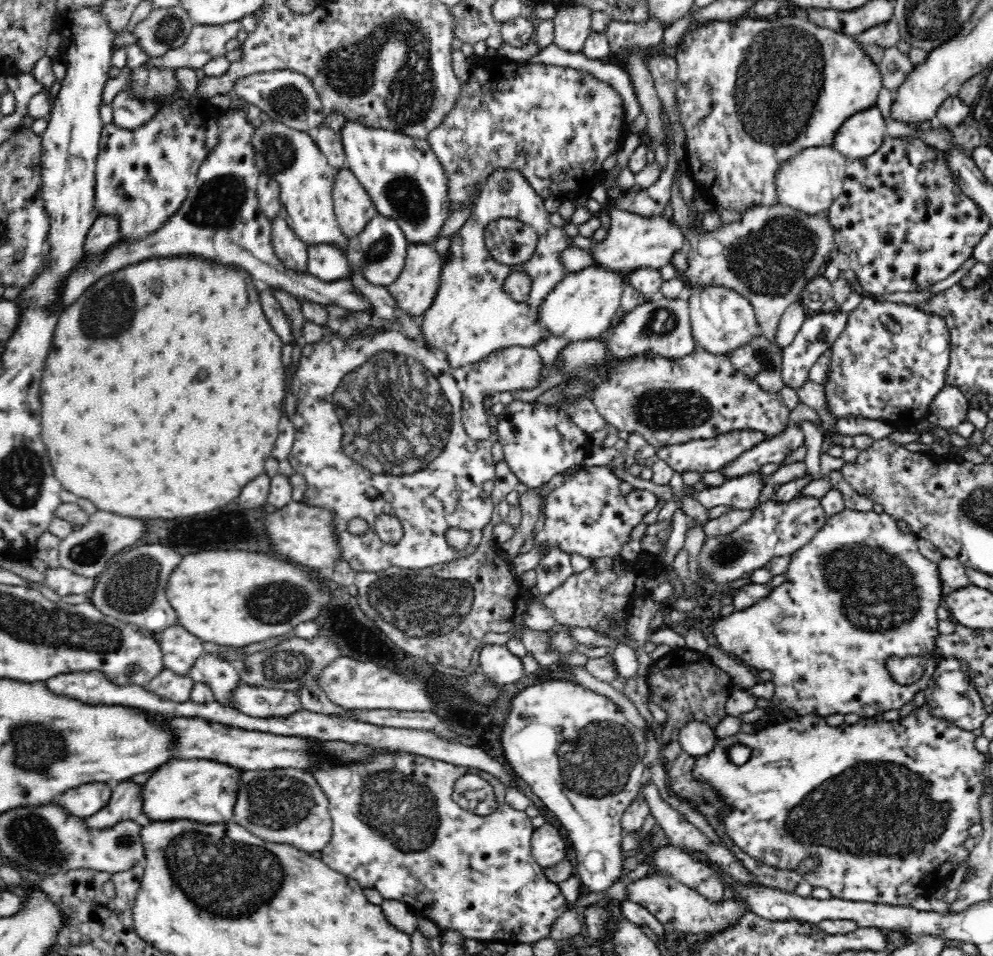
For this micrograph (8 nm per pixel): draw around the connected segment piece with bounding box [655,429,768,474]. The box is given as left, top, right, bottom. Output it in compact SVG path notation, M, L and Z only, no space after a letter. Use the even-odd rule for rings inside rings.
M744 429L730 431L706 440L698 439L684 444L658 448L655 453L662 460L666 461L673 468L674 472L680 474L686 471L712 472L712 470L720 471L720 468L723 468L732 460L736 460L740 454L752 450L760 442L768 443L768 435L754 429Z

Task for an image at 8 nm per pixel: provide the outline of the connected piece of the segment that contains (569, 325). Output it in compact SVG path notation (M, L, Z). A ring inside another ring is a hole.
M593 266L583 268L578 272L568 273L559 280L548 296L541 300L537 308L538 323L549 332L549 336L564 338L566 342L574 343L599 339L604 332L611 328L611 320L616 308L620 306L620 296L622 296L625 282L626 278L619 276L619 274Z

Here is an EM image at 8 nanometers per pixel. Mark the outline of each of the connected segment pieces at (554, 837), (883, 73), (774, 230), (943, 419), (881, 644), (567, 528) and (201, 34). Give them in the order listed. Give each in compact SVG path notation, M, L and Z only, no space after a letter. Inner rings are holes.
M552 823L535 827L530 846L534 861L545 870L566 861L566 841Z
M895 47L886 49L878 67L882 85L893 93L897 92L914 68L906 53L898 51Z
M777 201L770 206L753 205L745 211L741 219L728 222L727 224L721 224L719 227L707 233L700 233L699 231L696 231L696 228L692 225L684 226L683 233L691 243L691 251L688 252L688 272L686 272L688 273L688 276L686 277L688 277L688 279L692 279L692 283L702 283L702 286L720 285L738 291L738 293L744 295L746 299L750 301L750 304L754 306L754 312L756 313L757 320L760 324L760 335L766 340L769 340L772 344L778 345L780 349L782 348L779 346L778 341L776 341L776 332L780 316L782 316L782 313L786 310L786 308L788 308L788 306L790 306L790 304L801 300L802 290L806 288L806 284L823 272L828 260L837 251L837 244L834 240L834 227L830 224L828 212L822 211L816 214L808 214L804 213L802 210L784 205L780 203L780 201Z
M946 384L930 404L926 419L938 429L955 430L968 419L968 399L958 388Z
M844 509L832 516L829 516L823 528L814 534L813 540L809 544L802 546L802 549L794 552L786 570L786 578L780 586L772 589L772 592L764 598L760 598L758 603L752 604L750 608L743 611L736 611L727 616L723 616L714 625L714 636L718 640L718 646L727 655L735 658L740 664L747 666L754 672L768 670L772 673L774 683L774 693L769 700L778 708L790 708L798 716L805 714L816 714L823 717L830 714L858 714L861 718L875 717L876 714L883 714L895 708L900 710L902 706L912 702L918 692L922 692L934 675L934 672L945 660L938 649L936 638L940 636L938 630L938 616L936 612L942 604L944 590L942 579L940 579L938 563L927 560L920 554L917 545L917 537L903 534L898 530L895 520L888 513L876 513L875 511L857 511ZM920 657L924 660L925 672L923 676L912 684L900 684L892 679L888 671L890 658L911 658Z
M610 465L584 467L580 470L580 472L578 472L577 475L570 475L562 486L555 488L547 496L545 496L545 505L543 506L544 528L542 528L542 532L539 535L542 542L547 543L550 547L558 548L568 555L576 554L578 556L585 557L590 562L597 559L621 559L621 552L624 545L631 541L632 532L636 526L643 522L644 515L648 514L648 512L655 507L658 496L650 492L650 490L642 489L632 489L627 494L623 494L617 485L618 479L615 476L612 476Z
M239 21L222 26L194 24L184 45L169 51L160 59L149 58L148 62L159 68L172 68L176 71L183 68L193 71L203 69L212 58L224 54L228 40L242 33Z

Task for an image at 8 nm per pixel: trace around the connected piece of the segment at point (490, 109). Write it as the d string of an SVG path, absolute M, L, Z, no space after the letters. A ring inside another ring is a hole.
M499 56L494 59L494 62L482 64L482 59L480 58L476 62L478 66L472 67L469 81L466 85L462 86L463 90L460 93L460 98L458 98L458 105L452 110L446 121L440 127L434 128L427 138L430 147L434 149L434 154L440 159L440 163L442 163L449 179L450 195L448 197L450 197L450 212L458 205L469 201L472 197L476 200L487 178L500 167L519 170L543 200L550 195L557 195L560 203L564 200L572 201L578 197L588 197L591 190L601 182L604 174L606 174L602 169L604 160L608 156L612 156L614 152L617 153L624 146L624 141L628 138L623 96L615 90L610 82L599 80L586 70L546 64L526 65L522 62L504 62Z

